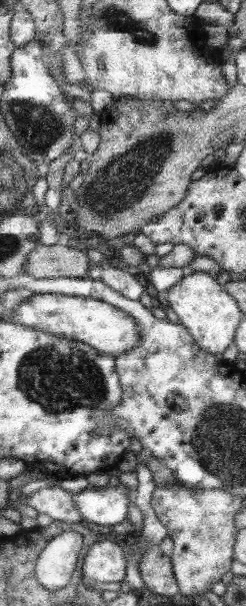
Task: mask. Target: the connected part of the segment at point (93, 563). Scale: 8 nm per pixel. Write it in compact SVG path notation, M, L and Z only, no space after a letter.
M106 539L96 542L83 562L84 575L95 581L123 583L128 559L121 545Z

